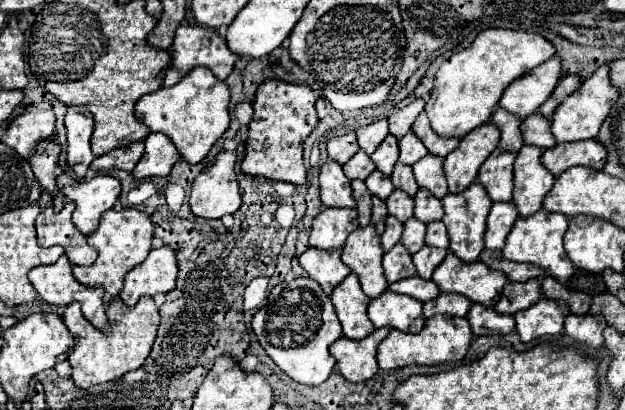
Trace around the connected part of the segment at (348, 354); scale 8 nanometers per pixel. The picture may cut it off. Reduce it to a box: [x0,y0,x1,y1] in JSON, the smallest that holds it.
[330,328,392,382]

